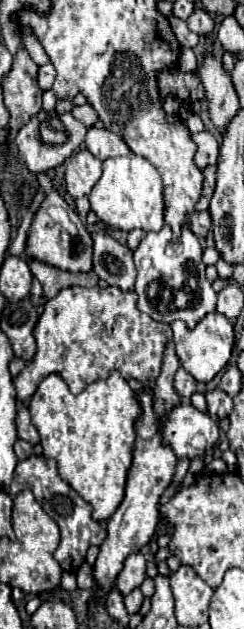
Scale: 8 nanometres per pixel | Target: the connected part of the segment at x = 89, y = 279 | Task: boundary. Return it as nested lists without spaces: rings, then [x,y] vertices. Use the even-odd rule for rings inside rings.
[[[28,258],[28,264],[30,264],[30,270],[32,274],[42,282],[42,288],[44,288],[44,298],[50,300],[54,294],[58,294],[58,290],[66,288],[66,286],[96,286],[98,284],[98,276],[74,276],[72,272],[64,272],[64,270],[58,270],[54,266],[48,266],[48,264],[42,264],[38,260],[30,260]]]

